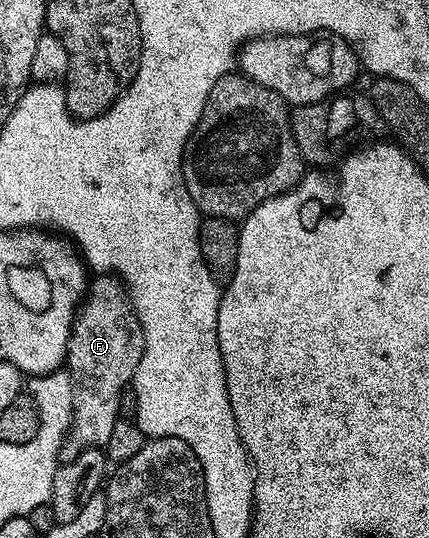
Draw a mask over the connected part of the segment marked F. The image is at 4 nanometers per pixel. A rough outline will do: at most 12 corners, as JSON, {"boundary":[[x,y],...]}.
{"boundary":[[90,279],[65,369],[63,462],[106,447],[143,333],[127,288]]}

